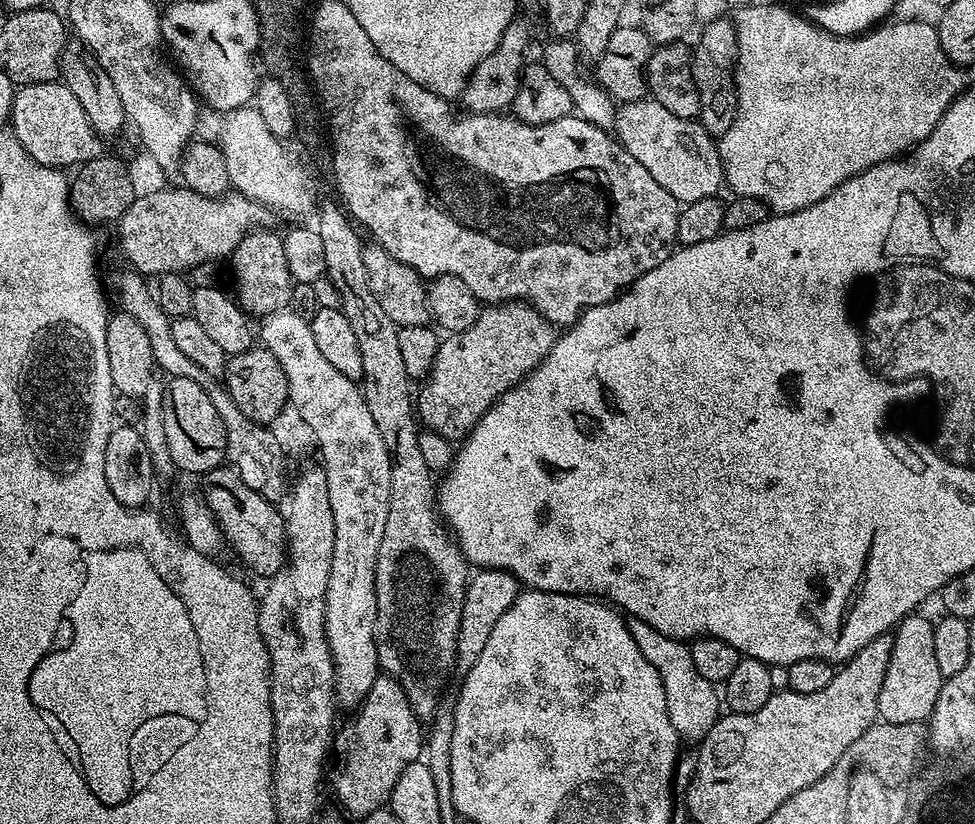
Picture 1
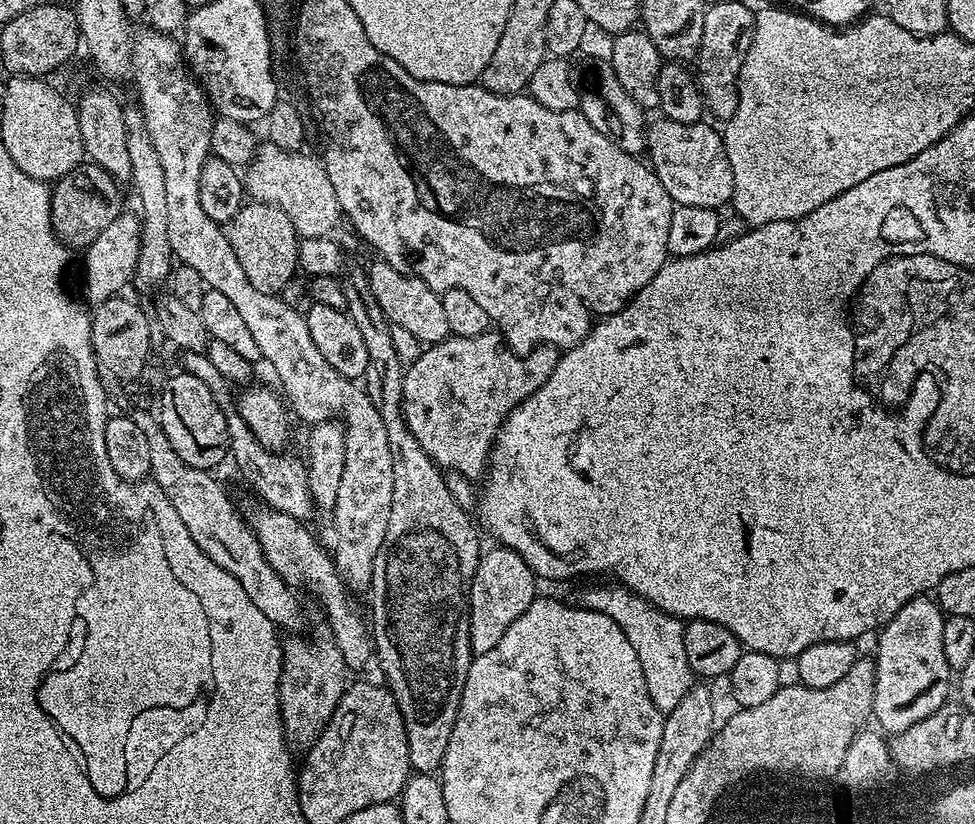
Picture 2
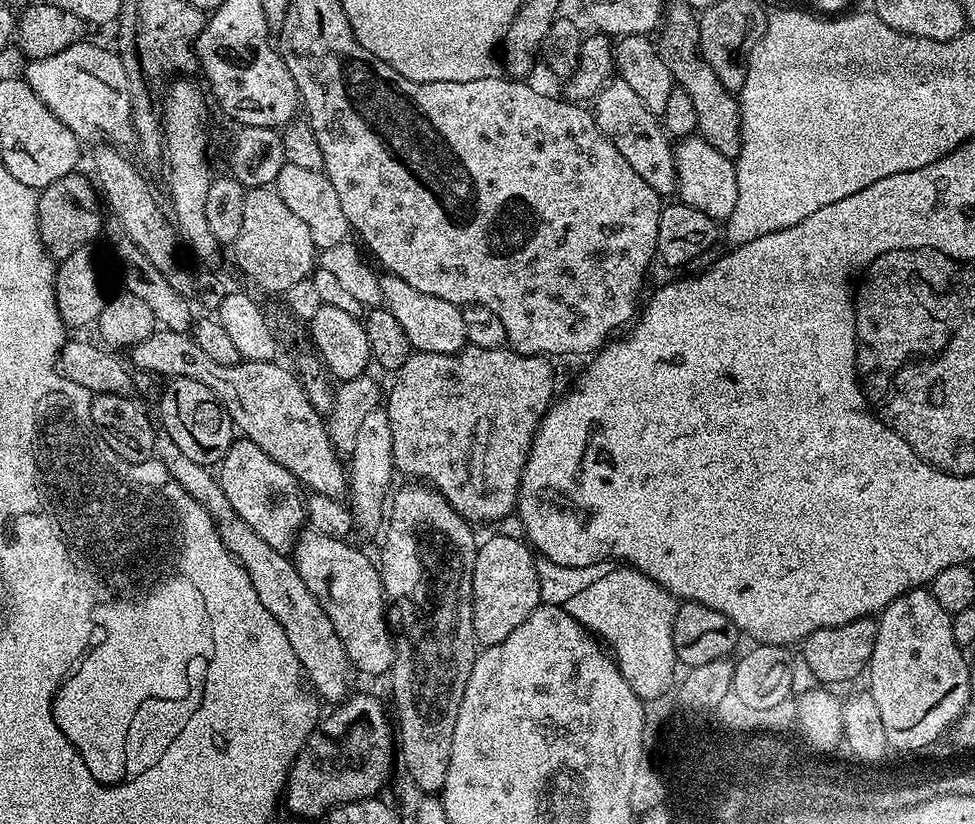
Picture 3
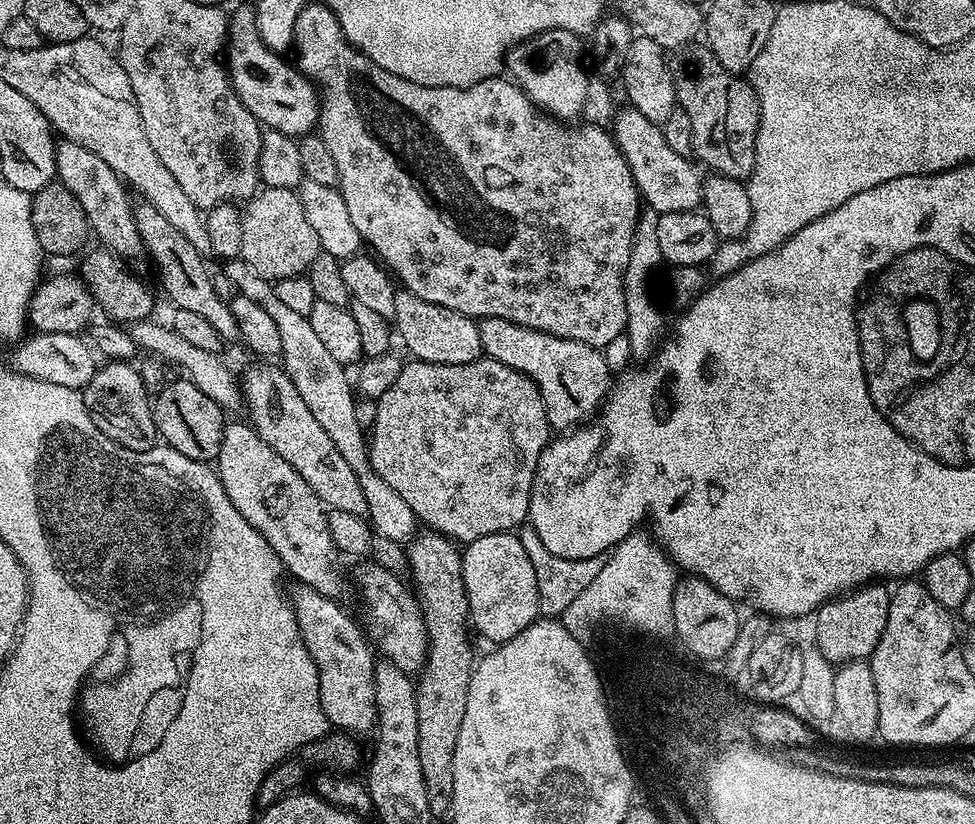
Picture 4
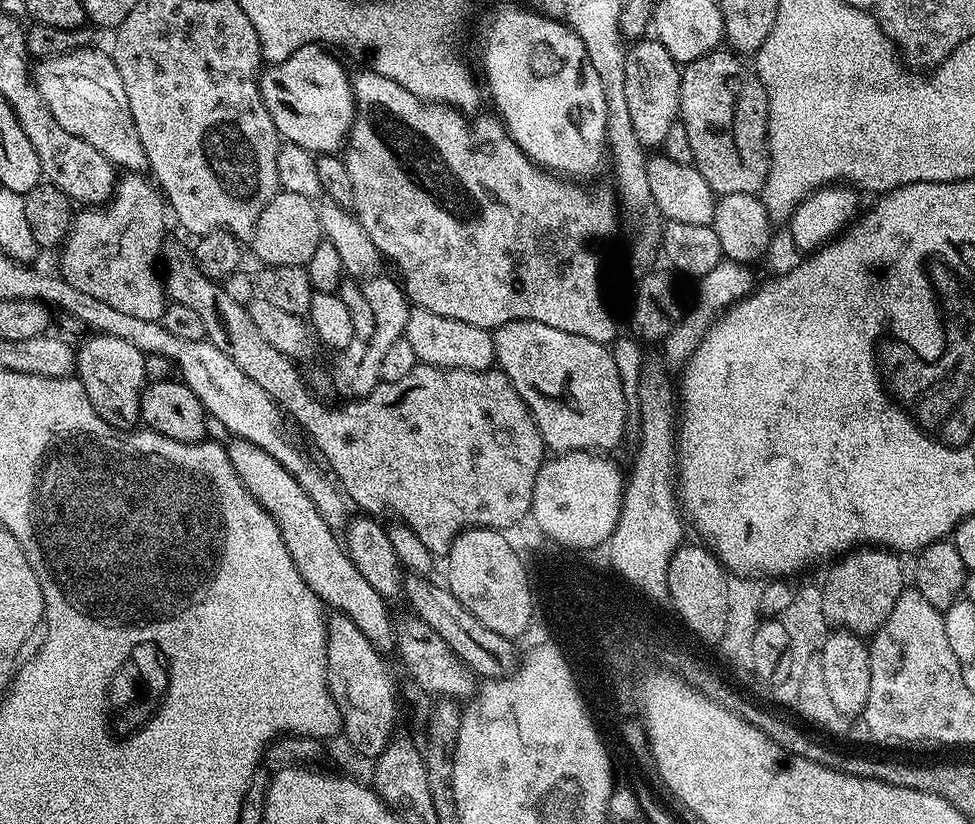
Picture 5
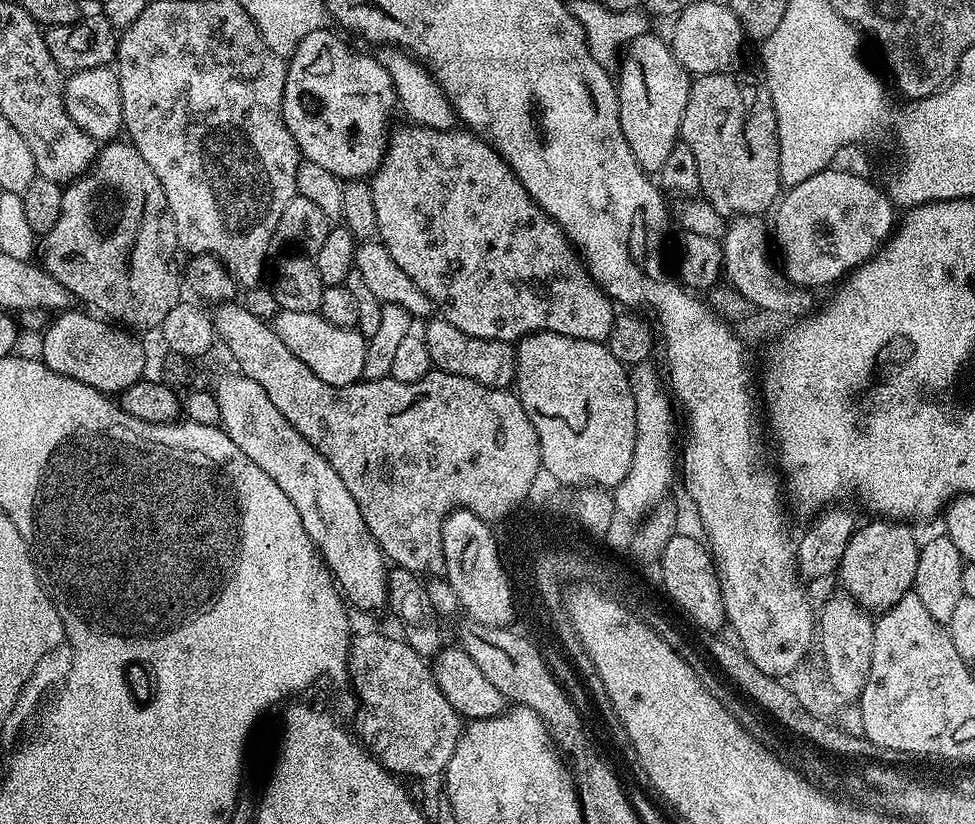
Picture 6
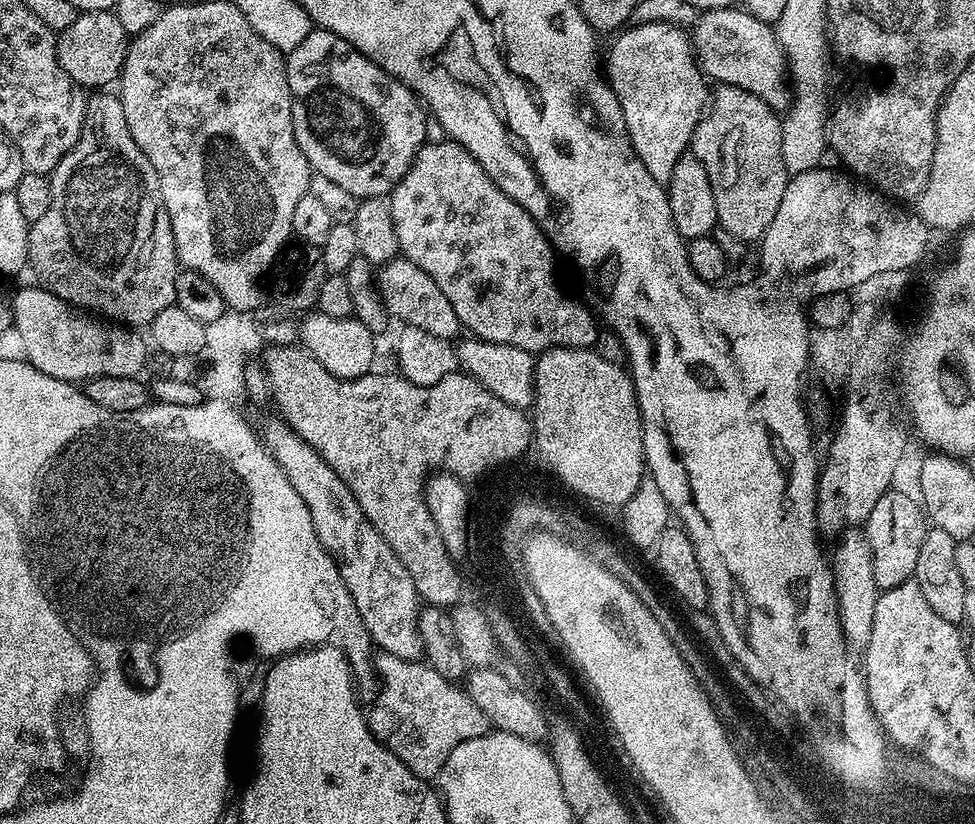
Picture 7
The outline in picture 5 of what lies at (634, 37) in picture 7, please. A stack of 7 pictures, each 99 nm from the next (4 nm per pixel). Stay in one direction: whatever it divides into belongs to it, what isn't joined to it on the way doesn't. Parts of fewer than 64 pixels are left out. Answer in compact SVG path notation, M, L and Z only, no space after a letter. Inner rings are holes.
M655 38L637 39L627 49L624 58L626 107L630 109L630 122L634 122L634 132L645 146L663 145L670 128L678 122L680 73L681 69L676 61L670 58L668 51Z

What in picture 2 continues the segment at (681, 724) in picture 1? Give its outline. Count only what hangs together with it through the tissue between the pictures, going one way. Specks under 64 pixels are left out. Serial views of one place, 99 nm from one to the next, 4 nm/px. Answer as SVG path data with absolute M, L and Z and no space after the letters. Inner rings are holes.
M600 582L597 588L584 588L574 597L575 603L586 610L594 610L598 614L606 614L606 618L614 618L622 634L634 646L634 654L638 654L638 662L642 662L642 674L646 674L646 690L658 706L658 710L667 714L686 698L686 694L694 686L694 674L690 670L690 662L686 662L686 646L684 645L685 621L676 616L666 614L658 606L654 606L646 598L634 594L629 588L615 582Z

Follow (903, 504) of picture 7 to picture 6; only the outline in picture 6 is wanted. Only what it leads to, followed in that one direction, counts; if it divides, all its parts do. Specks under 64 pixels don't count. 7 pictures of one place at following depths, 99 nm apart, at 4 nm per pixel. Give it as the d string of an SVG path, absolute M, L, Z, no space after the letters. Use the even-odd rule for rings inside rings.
M872 518L869 524L861 523L852 533L850 542L846 546L846 554L842 554L842 562L838 569L839 587L843 591L849 592L864 607L865 612L869 614L885 612L888 608L893 608L902 597L913 591L918 570L920 544L918 539L916 540L915 534L912 533L912 527L911 523L891 518Z

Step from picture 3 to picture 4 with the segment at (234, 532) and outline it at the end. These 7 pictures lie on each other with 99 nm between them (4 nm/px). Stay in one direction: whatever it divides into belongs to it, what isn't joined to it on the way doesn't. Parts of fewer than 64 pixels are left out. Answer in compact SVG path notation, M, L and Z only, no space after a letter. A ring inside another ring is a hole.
M297 583L295 587L296 589L290 592L290 603L296 610L296 621L302 634L302 642L306 650L310 650L310 658L314 658L314 666L318 670L320 701L329 725L344 734L371 733L376 727L376 660L369 639L362 631L361 625L359 628L336 605L337 601L333 597L318 594L318 590L305 584Z

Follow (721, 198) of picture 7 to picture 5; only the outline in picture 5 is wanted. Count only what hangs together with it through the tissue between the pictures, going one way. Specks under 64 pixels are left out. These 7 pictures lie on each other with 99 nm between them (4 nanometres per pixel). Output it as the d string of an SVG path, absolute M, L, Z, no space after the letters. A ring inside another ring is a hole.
M717 50L711 52L708 56L703 56L694 62L683 65L680 73L680 115L678 120L679 123L684 124L687 137L690 138L690 148L693 151L692 164L701 172L706 182L709 183L710 190L715 192L717 197L722 197L726 194L750 194L755 196L763 193L764 183L768 177L768 99L759 80L755 78L736 80L736 67L739 66L740 60L741 57L731 51Z

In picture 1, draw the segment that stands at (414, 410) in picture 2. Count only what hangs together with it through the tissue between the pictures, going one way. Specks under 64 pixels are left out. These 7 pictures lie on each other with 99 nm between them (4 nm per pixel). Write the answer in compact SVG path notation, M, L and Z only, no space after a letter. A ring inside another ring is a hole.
M509 300L506 304L493 304L491 306L481 307L478 318L469 326L469 328L462 330L461 332L449 332L441 339L440 349L436 355L434 366L419 385L418 395L414 400L414 407L418 413L419 423L423 425L427 431L436 432L442 438L446 438L453 442L463 441L464 437L469 436L469 434L472 433L474 426L482 418L482 414L486 414L486 410L490 410L490 406L494 406L496 401L501 400L515 384L521 384L521 382L524 381L525 378L542 363L542 361L544 361L546 354L550 354L550 350L556 345L557 335L557 325L551 324L537 308L532 307L531 304L525 304L523 300Z

